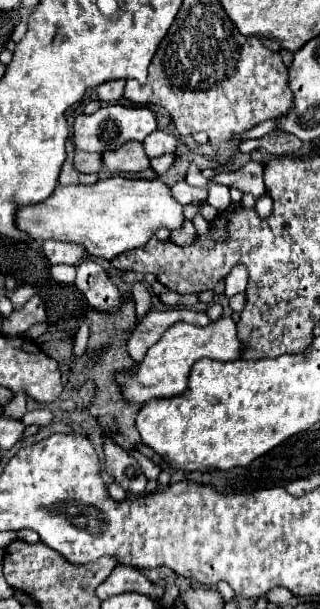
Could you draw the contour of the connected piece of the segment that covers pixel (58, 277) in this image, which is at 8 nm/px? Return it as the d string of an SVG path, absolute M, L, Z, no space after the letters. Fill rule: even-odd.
M52 265L50 266L50 277L56 283L72 283L76 277L76 267L70 265Z

